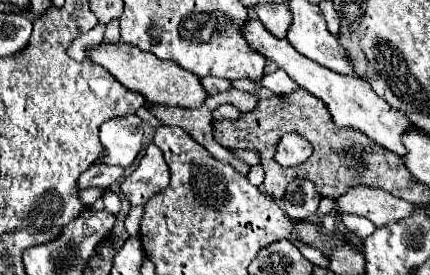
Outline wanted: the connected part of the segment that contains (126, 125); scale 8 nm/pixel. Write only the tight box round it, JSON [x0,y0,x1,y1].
[98,114,142,168]

